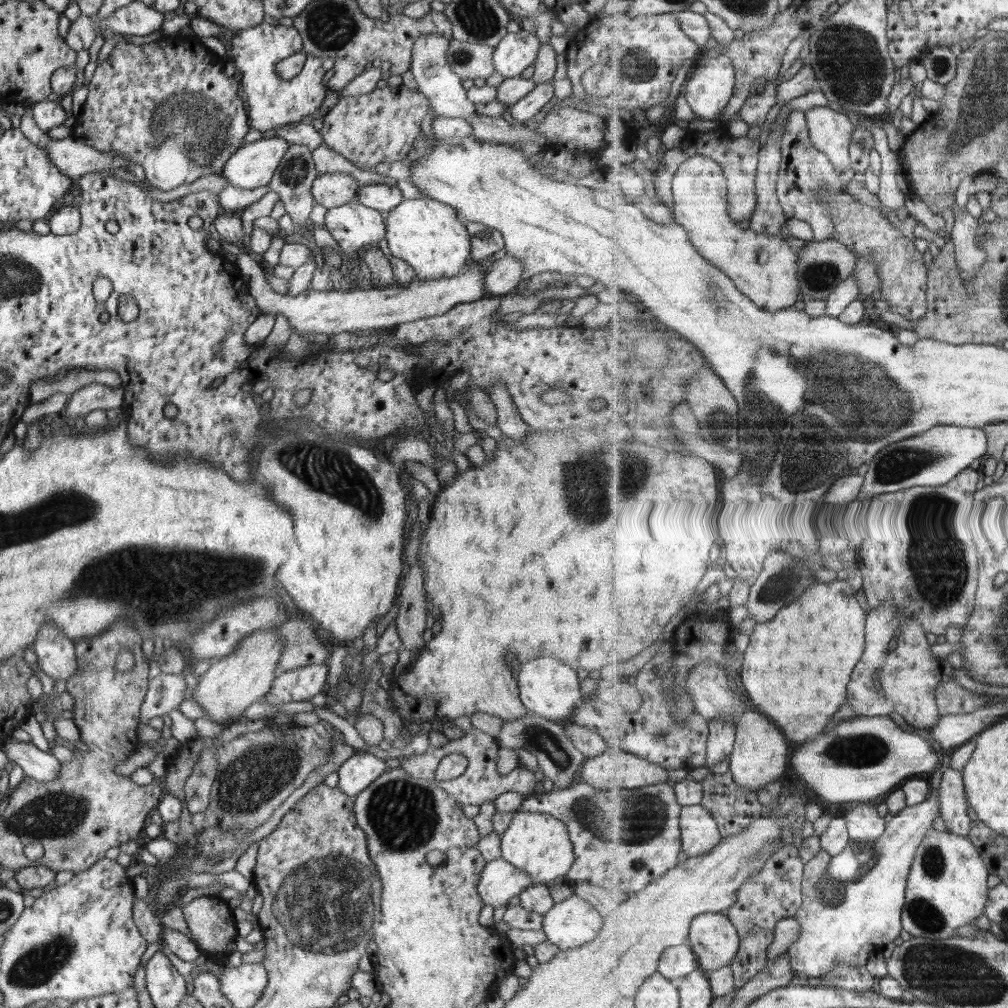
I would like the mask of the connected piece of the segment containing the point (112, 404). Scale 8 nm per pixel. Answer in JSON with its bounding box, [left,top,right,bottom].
[66,384,124,418]

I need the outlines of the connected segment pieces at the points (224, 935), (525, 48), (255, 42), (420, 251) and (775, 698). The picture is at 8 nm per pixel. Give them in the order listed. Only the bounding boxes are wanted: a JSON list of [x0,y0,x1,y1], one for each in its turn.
[[182,896,237,955],[493,29,540,78],[230,21,327,133],[385,197,471,280],[743,580,868,746]]

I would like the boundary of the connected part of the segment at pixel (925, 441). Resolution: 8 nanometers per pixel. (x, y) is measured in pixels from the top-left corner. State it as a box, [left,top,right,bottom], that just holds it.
[863,425,991,496]

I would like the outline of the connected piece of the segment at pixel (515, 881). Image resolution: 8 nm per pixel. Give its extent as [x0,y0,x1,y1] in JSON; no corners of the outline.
[477,856,535,908]

